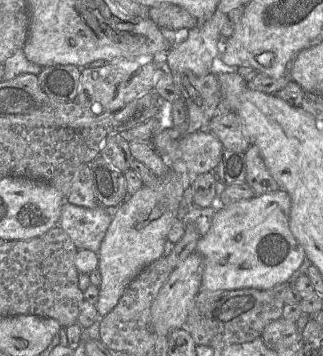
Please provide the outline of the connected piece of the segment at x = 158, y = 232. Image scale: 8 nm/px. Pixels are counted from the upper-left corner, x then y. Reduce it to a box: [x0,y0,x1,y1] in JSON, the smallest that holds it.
[96,162,193,317]

